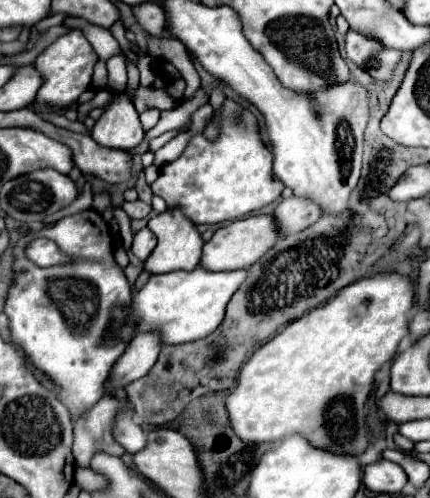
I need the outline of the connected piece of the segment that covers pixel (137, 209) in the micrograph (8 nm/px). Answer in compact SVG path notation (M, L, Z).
M137 199L137 201L125 201L123 203L123 211L131 219L143 219L143 217L147 217L153 211L153 207L149 203L143 203L141 199Z

